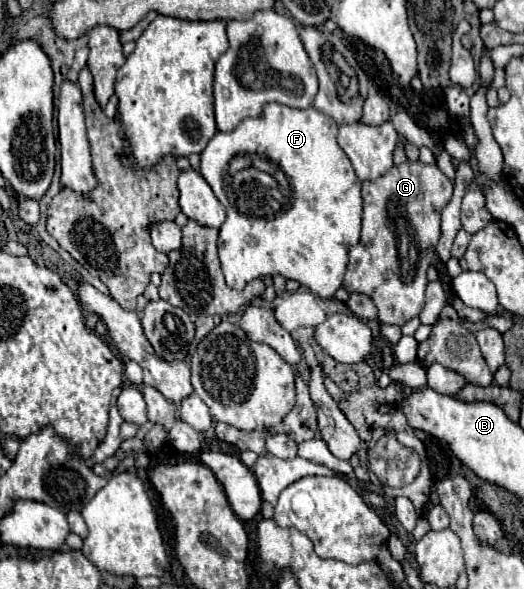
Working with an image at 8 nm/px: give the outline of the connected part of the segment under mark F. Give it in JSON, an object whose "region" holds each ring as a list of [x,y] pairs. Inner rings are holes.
{"region":[[[279,103],[265,105],[265,115],[257,119],[243,119],[233,131],[217,133],[207,149],[201,153],[201,171],[203,179],[213,189],[215,197],[227,209],[227,219],[219,229],[219,261],[225,275],[225,281],[231,289],[243,289],[253,279],[263,279],[265,275],[281,275],[285,279],[293,279],[303,287],[311,289],[313,295],[321,299],[333,299],[335,291],[341,287],[345,269],[347,269],[347,249],[359,243],[361,231],[361,181],[357,179],[349,157],[337,145],[337,123],[319,113],[315,107],[293,109]],[[235,155],[265,155],[275,161],[285,177],[287,189],[269,193],[267,189],[249,189],[247,193],[237,193],[237,199],[229,197],[223,191],[223,175],[229,167],[229,161]]]}

